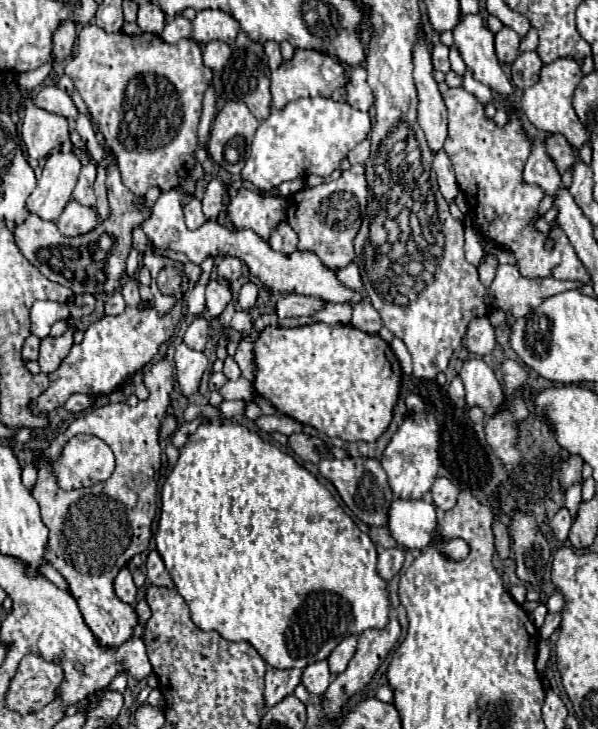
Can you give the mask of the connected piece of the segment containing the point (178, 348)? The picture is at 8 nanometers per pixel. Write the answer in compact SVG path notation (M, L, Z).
M183 341L175 345L175 373L185 397L199 389L201 375L207 369L207 365L207 357L201 351L189 349Z

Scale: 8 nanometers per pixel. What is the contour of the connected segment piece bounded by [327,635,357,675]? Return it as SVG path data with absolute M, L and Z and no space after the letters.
M351 635L351 637L345 637L335 649L333 653L329 655L329 669L333 675L339 675L347 669L351 657L355 655L355 647L357 647L357 635Z

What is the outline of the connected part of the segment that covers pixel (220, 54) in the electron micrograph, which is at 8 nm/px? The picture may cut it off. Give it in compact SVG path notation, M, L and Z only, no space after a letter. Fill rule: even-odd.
M209 41L203 49L203 63L209 69L223 69L231 57L231 47L223 41Z

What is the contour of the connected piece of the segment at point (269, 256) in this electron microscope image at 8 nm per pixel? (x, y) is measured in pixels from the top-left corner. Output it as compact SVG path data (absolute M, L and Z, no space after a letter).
M175 189L167 191L167 193L161 193L161 197L157 199L157 203L153 207L151 219L143 221L141 227L143 227L145 235L155 243L155 247L187 253L189 261L197 263L197 265L201 265L201 261L207 255L233 255L233 257L239 257L241 261L245 261L249 265L251 275L255 275L273 293L285 295L285 293L295 291L299 295L311 295L311 297L319 297L319 299L331 301L331 303L343 303L343 301L359 303L361 301L361 295L355 293L355 291L349 291L347 287L343 287L337 281L335 271L327 269L319 261L319 257L311 251L295 251L291 257L285 257L285 255L273 251L271 245L265 243L253 231L231 231L231 229L223 227L221 223L213 223L213 221L207 221L197 231L189 231L185 227L185 221L183 221L179 193Z

